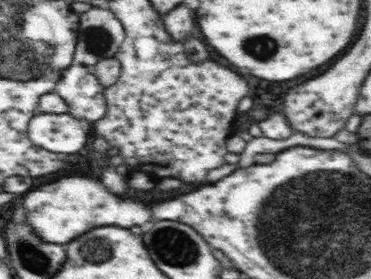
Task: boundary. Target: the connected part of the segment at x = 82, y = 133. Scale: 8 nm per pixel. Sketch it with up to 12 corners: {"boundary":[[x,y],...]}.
{"boundary":[[36,112],[36,146],[73,155],[88,144],[90,122]]}

